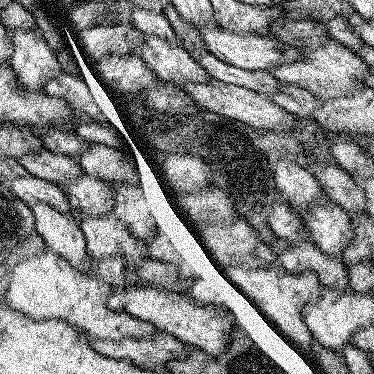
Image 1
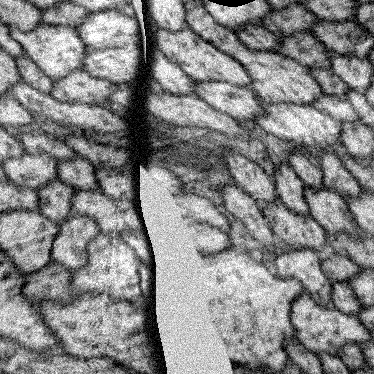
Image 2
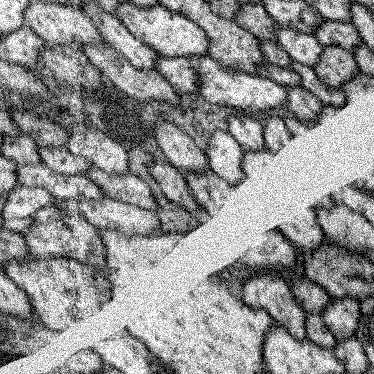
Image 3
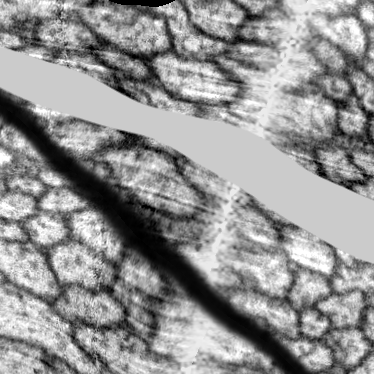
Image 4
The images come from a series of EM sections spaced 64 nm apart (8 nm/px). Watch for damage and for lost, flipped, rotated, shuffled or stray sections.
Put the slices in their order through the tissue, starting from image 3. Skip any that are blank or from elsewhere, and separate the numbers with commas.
3, 2, 4, 1

